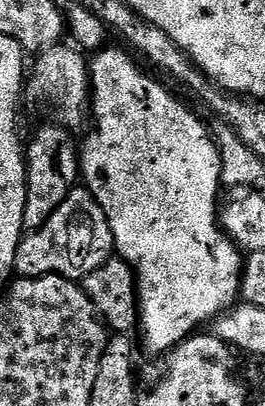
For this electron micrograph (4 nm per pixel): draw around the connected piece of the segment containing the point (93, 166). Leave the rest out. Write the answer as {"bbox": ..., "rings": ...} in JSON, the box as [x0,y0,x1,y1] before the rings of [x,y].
{"bbox":[80,48,244,354],"rings":[[[103,48],[93,54],[89,62],[90,96],[92,98],[92,121],[94,130],[80,145],[80,177],[85,188],[96,199],[96,203],[104,211],[114,236],[114,247],[117,256],[126,261],[133,270],[138,290],[138,319],[140,333],[142,329],[142,345],[150,353],[169,354],[187,337],[197,334],[201,325],[209,326],[211,322],[222,316],[239,300],[242,292],[242,270],[244,257],[237,245],[226,236],[220,224],[220,204],[218,205],[218,189],[222,185],[222,159],[214,145],[214,138],[209,128],[205,129],[201,121],[188,109],[185,109],[164,86],[153,81],[148,74],[142,73],[143,66],[129,52],[121,53],[118,49]]]}

